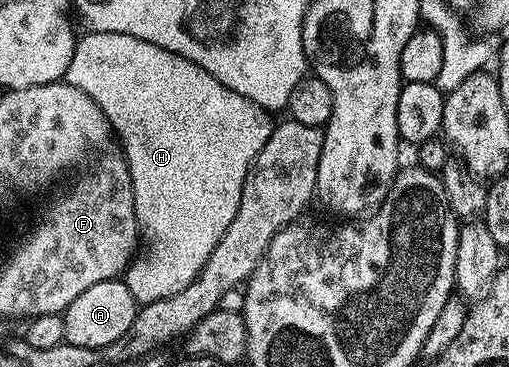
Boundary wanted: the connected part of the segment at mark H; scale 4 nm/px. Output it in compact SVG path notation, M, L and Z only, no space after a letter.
M92 31L84 35L78 45L76 42L63 77L99 103L124 148L131 171L137 224L149 232L149 250L130 264L123 279L138 306L150 305L179 295L205 270L205 264L239 211L243 183L254 159L272 135L275 121L250 97L223 87L215 75L191 63L191 59L183 59L183 55L163 51L163 47L155 47L147 39L135 39L135 35Z

